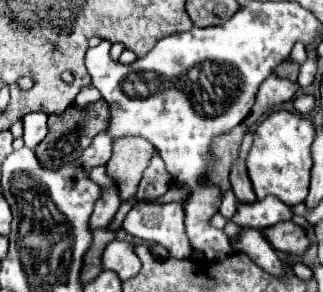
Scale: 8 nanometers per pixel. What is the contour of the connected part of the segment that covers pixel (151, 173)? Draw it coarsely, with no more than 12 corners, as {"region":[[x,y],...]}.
{"region":[[156,153],[146,167],[136,197],[158,199],[172,187]]}

